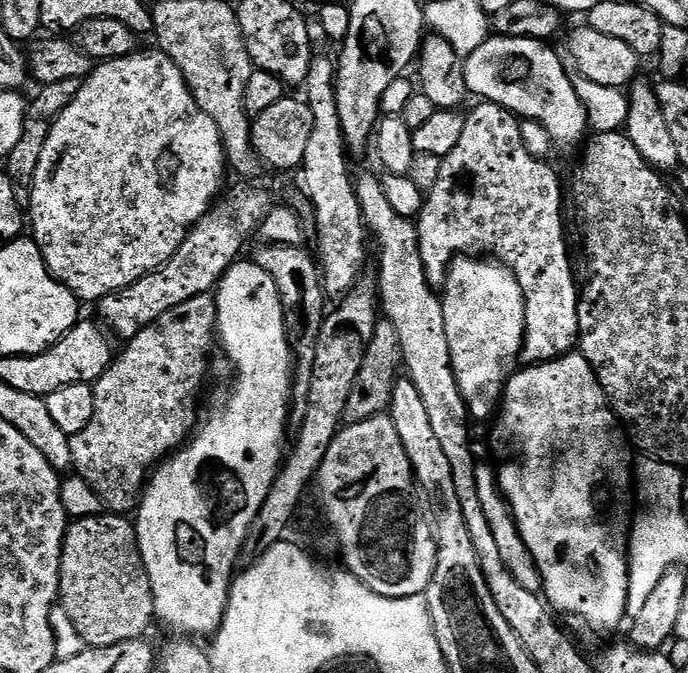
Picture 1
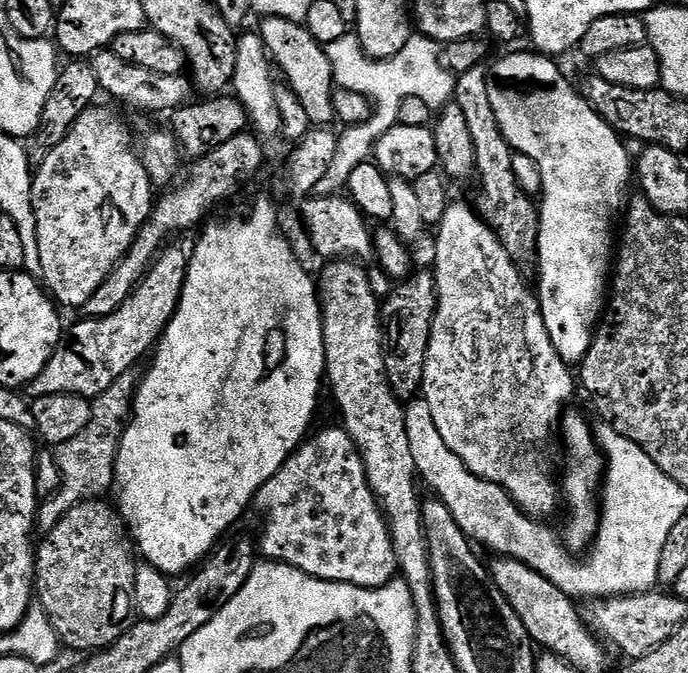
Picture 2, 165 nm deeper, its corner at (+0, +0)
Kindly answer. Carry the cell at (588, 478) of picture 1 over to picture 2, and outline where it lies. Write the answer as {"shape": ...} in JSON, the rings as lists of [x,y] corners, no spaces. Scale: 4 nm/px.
{"shape":[[[565,411],[562,416],[562,436],[568,447],[568,465],[562,468],[562,500],[568,503],[568,521],[562,531],[562,543],[569,552],[580,554],[596,539],[596,531],[600,525],[601,505],[598,503],[598,493],[606,471],[606,461],[598,443],[597,433],[592,432],[588,420],[580,412]]]}

